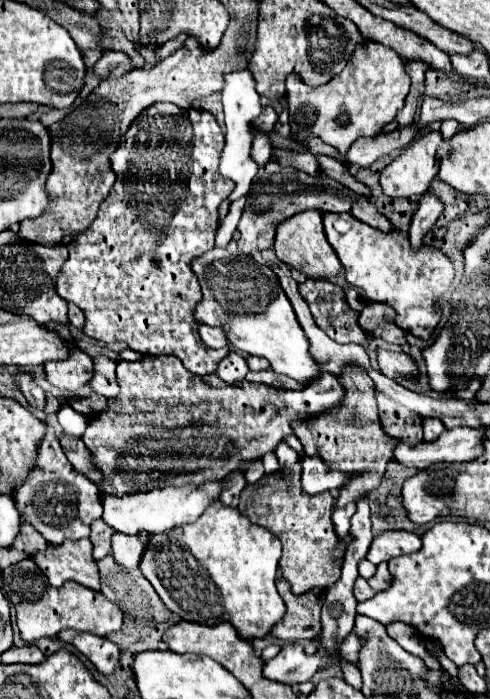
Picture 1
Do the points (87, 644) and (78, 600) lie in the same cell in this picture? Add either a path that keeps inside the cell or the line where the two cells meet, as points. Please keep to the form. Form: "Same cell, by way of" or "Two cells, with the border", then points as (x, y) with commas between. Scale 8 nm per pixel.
Two cells, with the border (56, 638), (56, 636), (61, 631), (67, 629), (89, 632), (101, 637), (107, 636)

